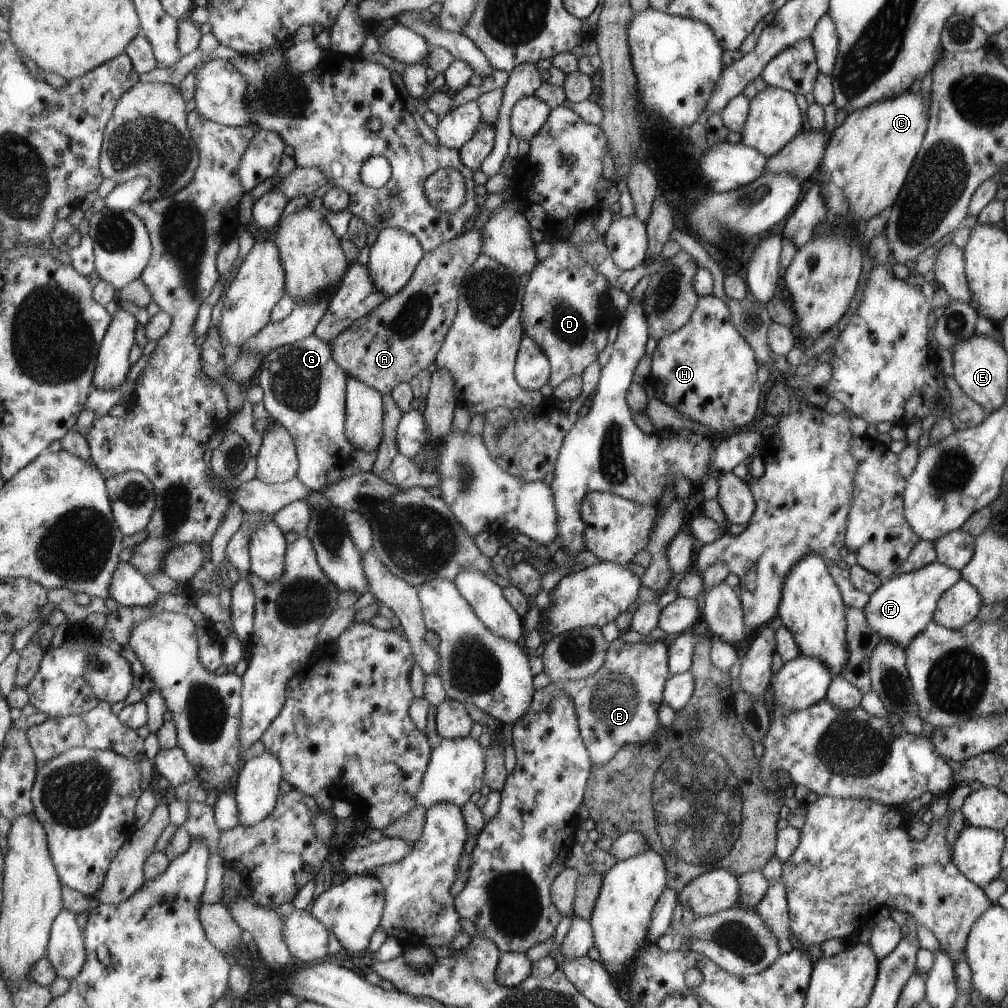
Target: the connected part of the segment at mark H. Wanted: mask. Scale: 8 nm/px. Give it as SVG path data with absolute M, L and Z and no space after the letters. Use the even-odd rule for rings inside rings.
M701 296L691 312L689 320L669 336L657 341L652 354L651 370L648 378L655 390L654 398L675 408L679 414L691 418L693 422L713 430L717 435L725 434L725 430L741 428L743 424L751 422L759 406L761 388L755 378L755 358L753 350L749 348L747 340L737 334L737 328L731 324L729 310L723 300L711 296Z

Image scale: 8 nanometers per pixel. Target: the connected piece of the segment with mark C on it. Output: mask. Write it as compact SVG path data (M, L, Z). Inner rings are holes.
M910 88L903 90L897 96L877 100L866 108L849 112L845 120L831 133L827 142L825 154L819 162L817 182L821 186L821 198L827 202L827 212L830 219L832 216L851 216L853 222L857 220L864 225L869 218L877 216L885 208L894 207L903 184L906 183L907 172L914 165L918 156L919 148L922 146L923 136L930 122L931 92L925 100L920 93L911 92Z

